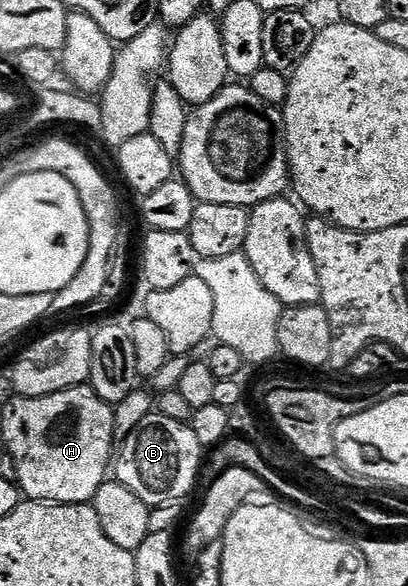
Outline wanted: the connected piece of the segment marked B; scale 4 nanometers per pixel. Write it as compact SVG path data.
M153 411L118 446L113 477L150 507L182 502L183 497L190 495L191 488L196 488L204 456L205 447L197 443L190 424L165 419L165 415Z

